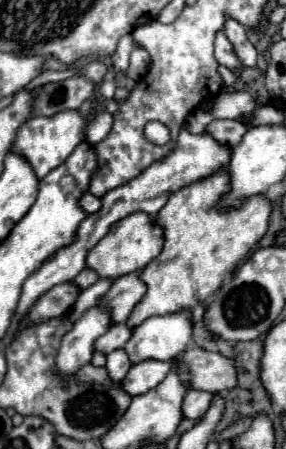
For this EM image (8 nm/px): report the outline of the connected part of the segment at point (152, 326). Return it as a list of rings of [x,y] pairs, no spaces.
[[[190,309],[150,317],[136,327],[124,349],[132,363],[140,363],[144,359],[170,361],[188,349],[192,329],[194,325]]]

